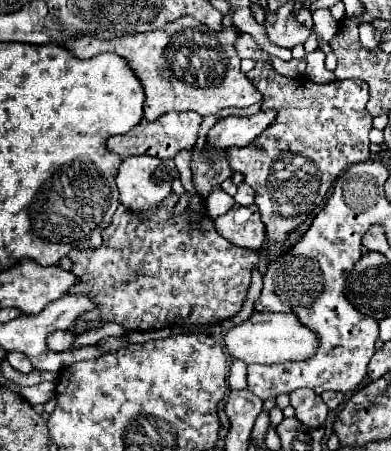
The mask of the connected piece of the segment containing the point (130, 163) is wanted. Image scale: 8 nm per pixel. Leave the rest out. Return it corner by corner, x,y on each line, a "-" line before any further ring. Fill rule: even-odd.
130,157
124,159
120,171
116,175
116,187
120,193
120,203
134,211
148,211
156,207
172,189
172,181
178,177
178,169
172,159
156,159
156,157

